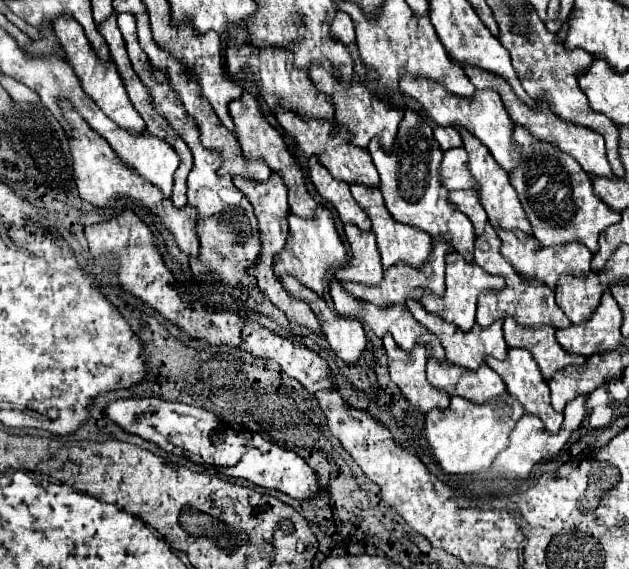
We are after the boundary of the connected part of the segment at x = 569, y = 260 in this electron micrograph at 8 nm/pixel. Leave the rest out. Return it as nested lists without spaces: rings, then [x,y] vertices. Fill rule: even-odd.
[[[497,231],[497,233],[503,241],[501,255],[511,263],[511,267],[523,279],[535,279],[555,291],[561,277],[565,277],[565,275],[585,277],[591,273],[593,255],[589,255],[589,251],[585,251],[585,247],[577,247],[577,243],[569,243],[569,247],[541,247],[541,243],[537,243],[537,239],[533,239],[531,235],[521,235],[521,231]]]

